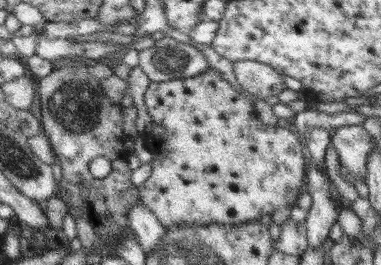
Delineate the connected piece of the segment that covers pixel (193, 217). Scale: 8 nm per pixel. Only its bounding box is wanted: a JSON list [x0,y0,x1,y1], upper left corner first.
[138,69,306,227]

